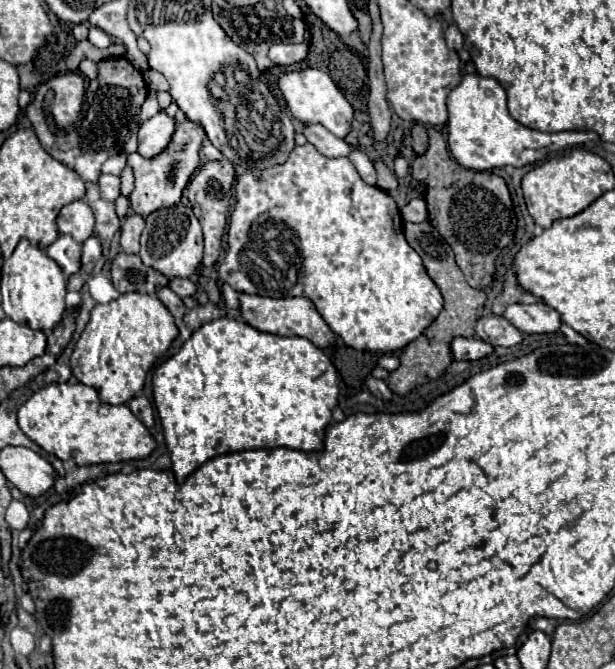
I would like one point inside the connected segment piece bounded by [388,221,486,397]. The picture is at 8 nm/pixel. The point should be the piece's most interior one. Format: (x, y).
(426, 358)

